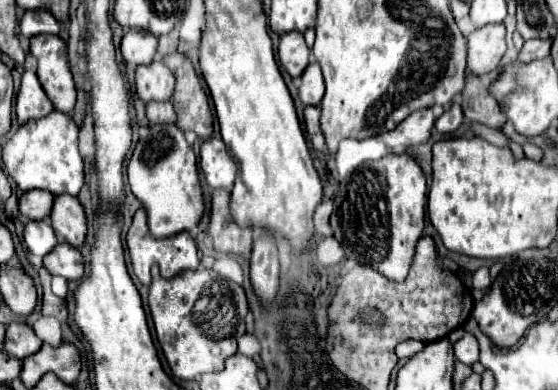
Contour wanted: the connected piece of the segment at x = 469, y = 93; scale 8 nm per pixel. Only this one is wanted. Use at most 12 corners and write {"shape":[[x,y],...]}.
{"shape":[[468,74],[462,92],[466,120],[490,128],[506,122],[488,80]]}

